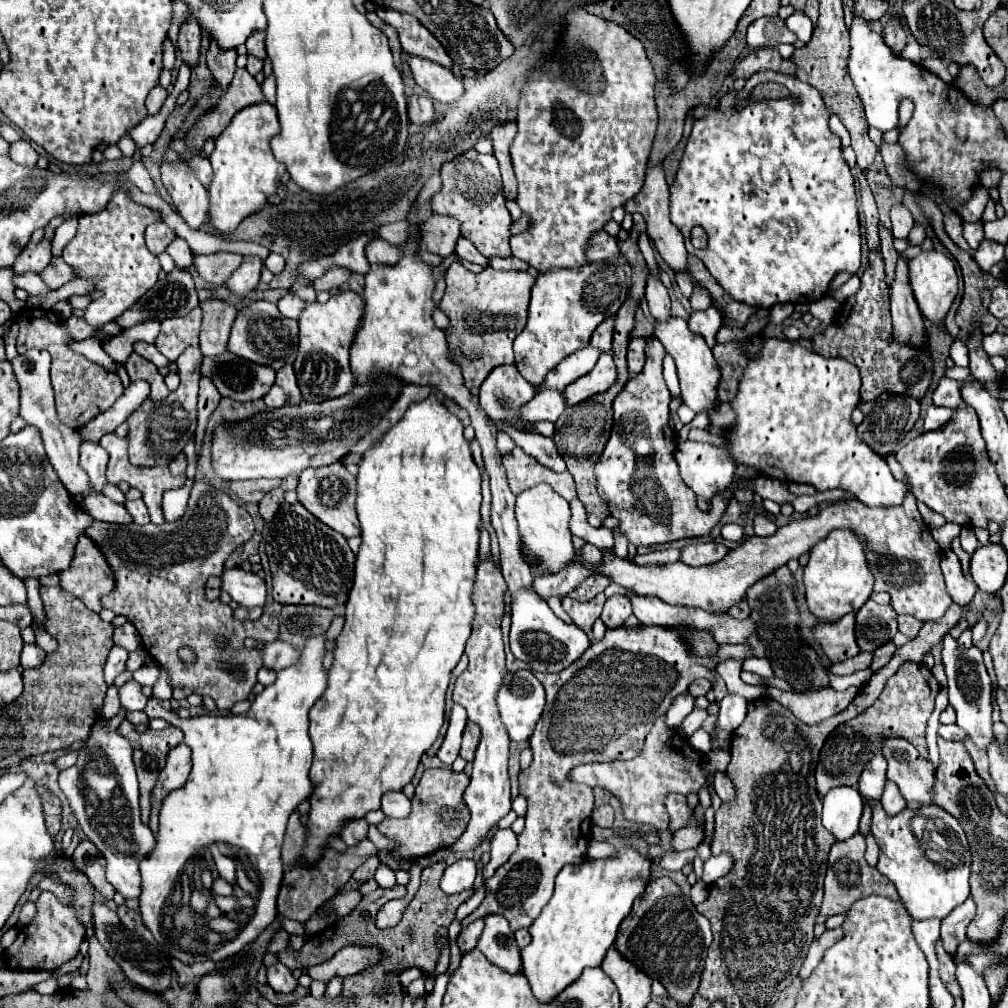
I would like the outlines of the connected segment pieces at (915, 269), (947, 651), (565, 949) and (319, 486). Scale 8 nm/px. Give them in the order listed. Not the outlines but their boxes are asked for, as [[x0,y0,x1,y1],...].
[[910,249,958,321],[942,635,994,753],[522,845,654,1001],[298,463,360,537]]

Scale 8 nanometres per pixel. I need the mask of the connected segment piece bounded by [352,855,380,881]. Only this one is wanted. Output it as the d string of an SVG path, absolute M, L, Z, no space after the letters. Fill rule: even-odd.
M372 855L366 863L362 863L356 871L354 871L354 879L356 881L368 881L368 879L372 879L372 875L374 875L374 871L378 869L378 865L380 865L380 859L378 859L378 855Z

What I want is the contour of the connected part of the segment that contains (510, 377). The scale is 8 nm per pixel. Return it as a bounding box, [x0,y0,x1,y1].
[478,365,534,431]

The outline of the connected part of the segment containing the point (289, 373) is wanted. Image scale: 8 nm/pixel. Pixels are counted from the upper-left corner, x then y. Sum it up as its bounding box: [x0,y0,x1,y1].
[276,363,300,405]

